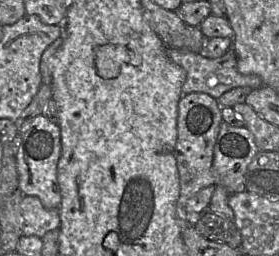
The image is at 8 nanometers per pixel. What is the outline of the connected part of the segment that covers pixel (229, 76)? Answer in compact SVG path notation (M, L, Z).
M231 39L231 46L229 50L220 58L210 59L203 56L201 53L193 53L187 50L179 50L174 48L167 49L167 56L174 63L181 66L186 72L186 81L183 84L181 89L182 96L185 96L193 92L201 92L201 93L206 93L217 100L225 92L231 89L234 89L237 87L249 87L251 89L256 89L262 86L262 83L263 83L261 78L257 75L243 75L239 73L239 71L237 70L237 59L236 59L235 50L232 44L232 39Z

